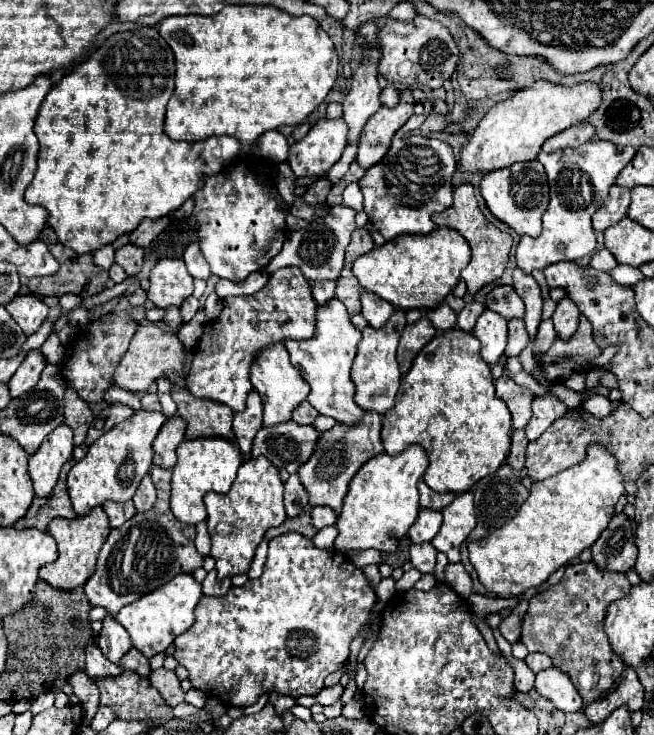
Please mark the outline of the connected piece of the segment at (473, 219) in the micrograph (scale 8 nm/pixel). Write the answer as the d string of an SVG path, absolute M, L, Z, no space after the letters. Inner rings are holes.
M463 183L459 187L455 187L453 205L449 209L433 215L433 223L439 227L451 227L467 239L467 243L473 251L473 257L471 257L469 265L461 271L461 277L465 279L469 293L477 293L483 285L493 283L495 279L499 279L503 275L505 265L507 265L507 257L509 257L509 249L511 249L511 235L499 231L493 223L489 223L483 217L481 209L477 205L477 199L475 199L475 189L471 183Z

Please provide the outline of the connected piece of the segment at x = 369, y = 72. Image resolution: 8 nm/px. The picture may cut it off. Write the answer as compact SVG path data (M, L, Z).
M377 51L365 57L365 63L353 75L351 89L343 101L343 119L349 125L347 145L359 141L359 135L367 123L367 119L381 109L381 87L377 81Z

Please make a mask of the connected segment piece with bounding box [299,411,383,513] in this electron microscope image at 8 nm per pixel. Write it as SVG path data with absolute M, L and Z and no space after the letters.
M367 411L365 417L361 419L359 425L355 427L347 427L337 423L331 431L321 433L319 445L313 453L313 457L309 459L309 463L305 463L299 469L299 479L309 495L309 505L317 507L317 505L325 505L331 507L335 513L341 511L341 503L343 497L347 493L347 485L351 481L351 477L375 455L383 453L383 445L381 445L381 415L375 411Z

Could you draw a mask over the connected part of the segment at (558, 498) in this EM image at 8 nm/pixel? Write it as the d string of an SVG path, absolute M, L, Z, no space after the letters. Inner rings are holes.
M591 445L585 461L549 479L535 481L527 501L509 523L469 543L469 559L479 581L497 597L515 597L545 583L559 567L597 541L623 493L623 477L615 467L615 457L599 445Z

